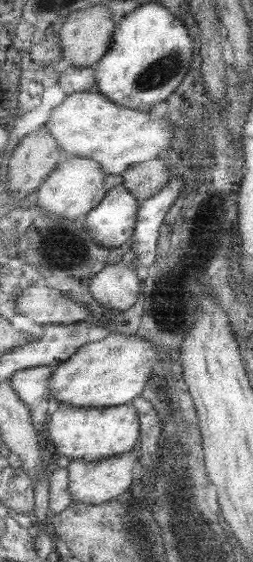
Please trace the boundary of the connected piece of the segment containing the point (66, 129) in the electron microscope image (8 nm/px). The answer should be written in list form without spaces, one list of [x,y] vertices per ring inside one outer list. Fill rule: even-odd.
[[[93,89],[66,95],[62,104],[52,110],[48,124],[44,125],[65,152],[65,157],[91,158],[104,174],[121,175],[135,164],[156,158],[169,145],[173,132],[166,120],[166,116],[153,119],[150,111],[116,105]]]

